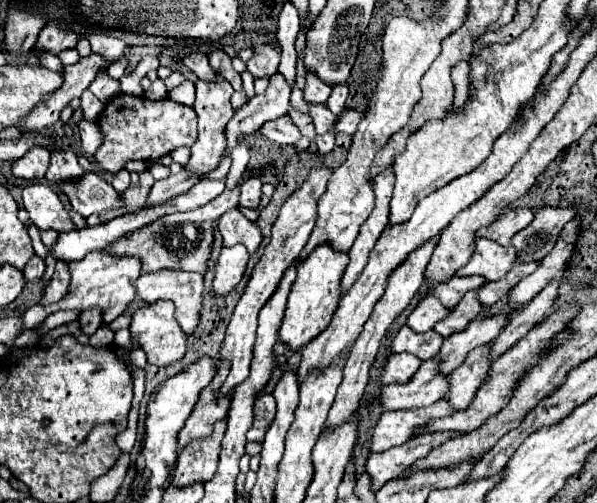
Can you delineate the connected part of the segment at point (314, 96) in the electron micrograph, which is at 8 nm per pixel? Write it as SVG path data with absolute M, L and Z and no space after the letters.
M306 73L306 91L304 91L304 99L308 103L314 103L314 105L324 105L326 107L326 101L330 97L330 87L322 81L318 81L316 75L310 75Z

